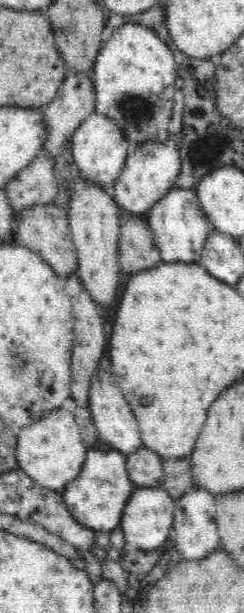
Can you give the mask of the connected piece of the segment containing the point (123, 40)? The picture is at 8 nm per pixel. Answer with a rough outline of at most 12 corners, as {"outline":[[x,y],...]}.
{"outline":[[124,23],[91,68],[95,111],[129,154],[164,141],[173,54],[147,26]]}

